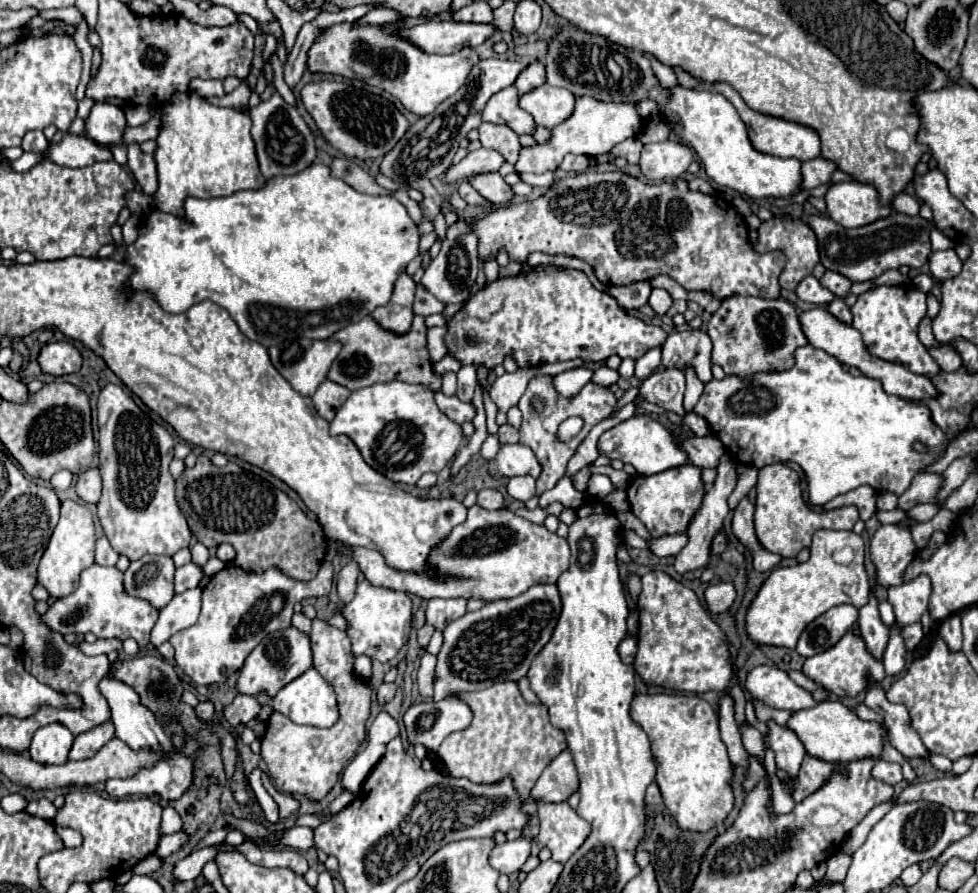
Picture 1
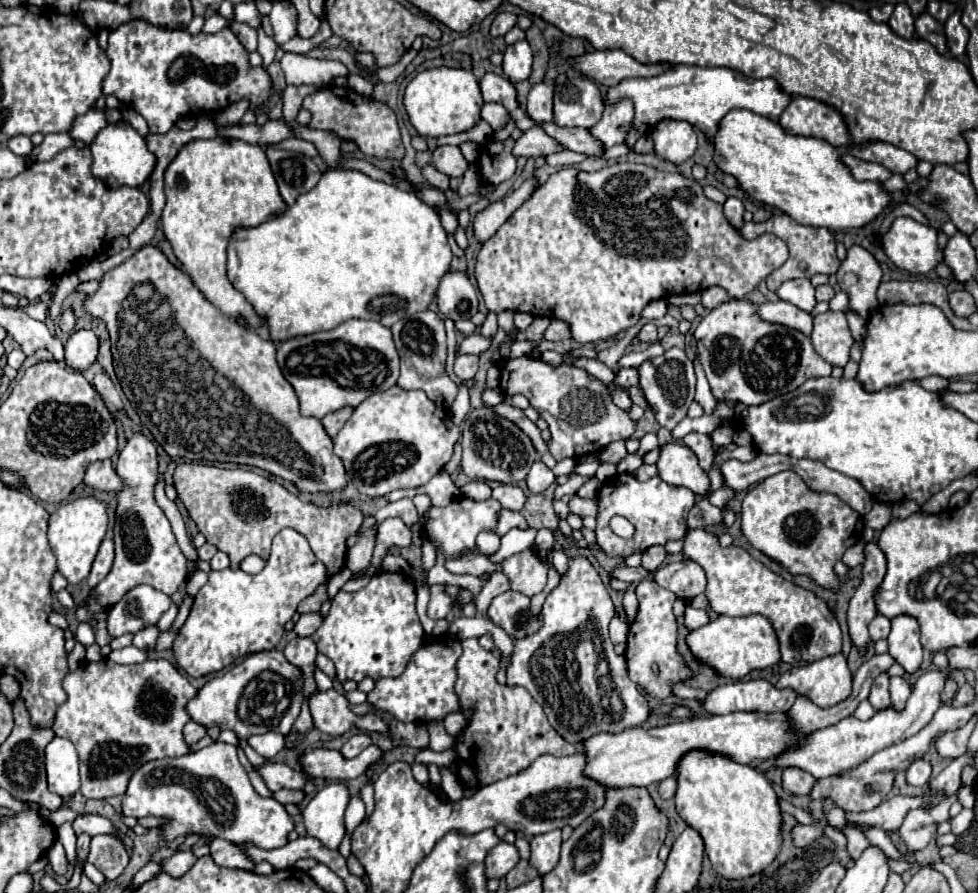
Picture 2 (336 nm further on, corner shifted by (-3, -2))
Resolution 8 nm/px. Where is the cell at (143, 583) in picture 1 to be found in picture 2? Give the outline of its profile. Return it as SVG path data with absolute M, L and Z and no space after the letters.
M152 586L132 588L116 606L110 608L108 632L112 638L122 634L136 634L144 626L154 626L160 616L170 608L170 596Z

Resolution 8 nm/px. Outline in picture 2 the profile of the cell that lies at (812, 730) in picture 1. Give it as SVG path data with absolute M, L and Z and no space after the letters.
M732 712L724 716L690 718L658 728L628 728L620 734L596 734L584 742L586 768L584 774L596 782L612 788L624 786L650 786L676 774L676 766L688 750L706 750L722 754L738 764L754 764L774 758L786 748L798 744L800 734L790 730L786 714L764 712Z

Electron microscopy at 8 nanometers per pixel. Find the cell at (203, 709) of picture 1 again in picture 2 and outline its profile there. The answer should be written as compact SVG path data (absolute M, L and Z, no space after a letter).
M188 722L184 726L182 734L184 734L184 742L190 746L190 744L196 744L200 738L206 736L206 728L200 726L200 724L196 724L196 722Z

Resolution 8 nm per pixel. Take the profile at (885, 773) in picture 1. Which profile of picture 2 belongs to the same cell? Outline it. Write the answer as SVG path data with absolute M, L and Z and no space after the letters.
M916 760L908 768L906 778L908 778L908 784L912 786L926 786L930 780L930 774L932 774L932 764L928 760Z

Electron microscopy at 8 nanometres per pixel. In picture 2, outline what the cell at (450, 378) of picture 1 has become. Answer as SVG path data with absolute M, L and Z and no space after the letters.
M474 332L472 336L466 336L464 338L458 354L480 354L480 352L488 350L490 344L492 344L492 338L486 338L486 336Z

